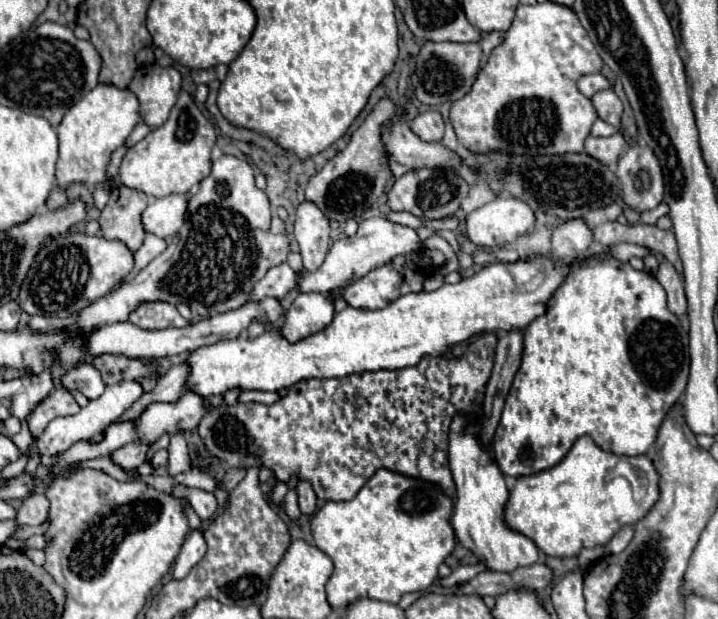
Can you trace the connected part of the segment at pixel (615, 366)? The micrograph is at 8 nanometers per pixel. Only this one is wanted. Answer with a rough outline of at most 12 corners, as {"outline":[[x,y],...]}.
{"outline":[[583,265],[525,327],[505,475],[645,455],[685,393],[659,281]]}

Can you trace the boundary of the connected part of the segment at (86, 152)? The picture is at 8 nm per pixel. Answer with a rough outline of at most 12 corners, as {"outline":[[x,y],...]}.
{"outline":[[99,83],[57,127],[57,187],[105,181],[139,123],[129,89]]}

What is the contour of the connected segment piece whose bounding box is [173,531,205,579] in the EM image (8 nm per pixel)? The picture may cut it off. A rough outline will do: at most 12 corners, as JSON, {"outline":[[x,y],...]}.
{"outline":[[191,531],[173,565],[183,579],[205,555],[201,531]]}

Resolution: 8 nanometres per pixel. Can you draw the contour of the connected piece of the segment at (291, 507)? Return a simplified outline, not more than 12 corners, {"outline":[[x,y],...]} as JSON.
{"outline":[[293,487],[287,493],[285,513],[291,521],[301,517]]}

